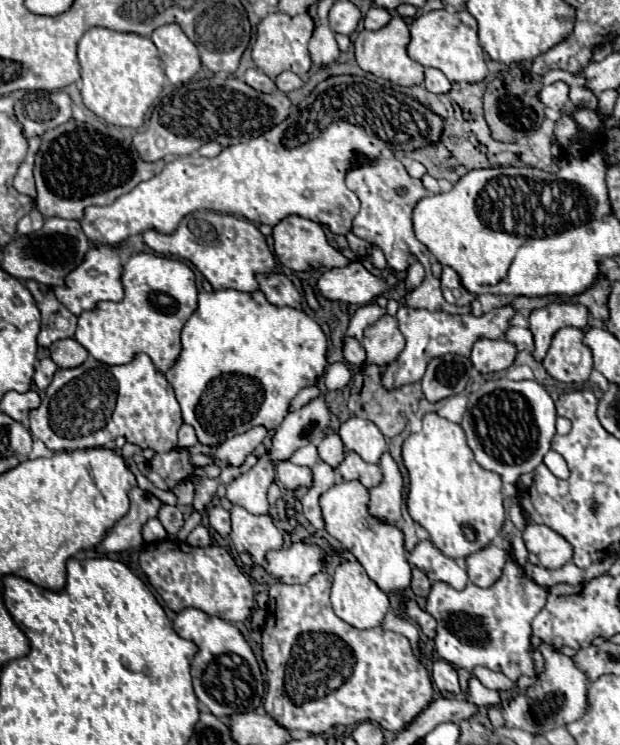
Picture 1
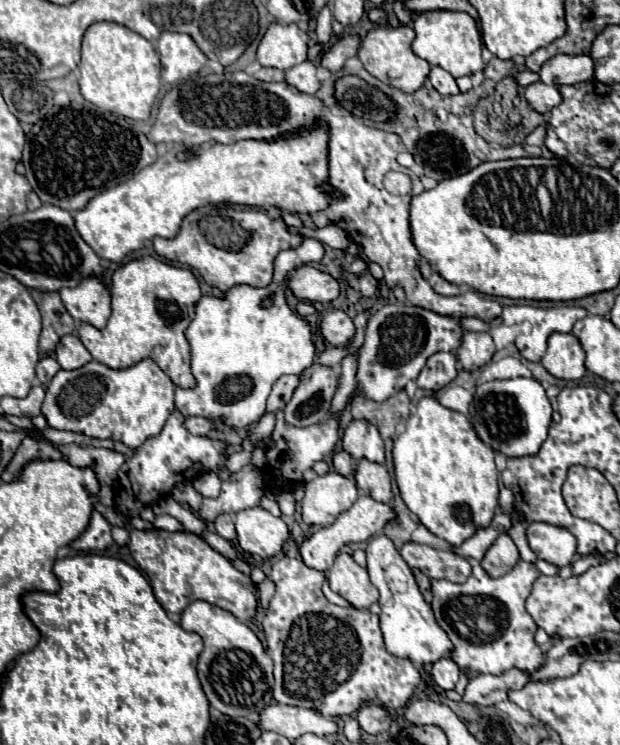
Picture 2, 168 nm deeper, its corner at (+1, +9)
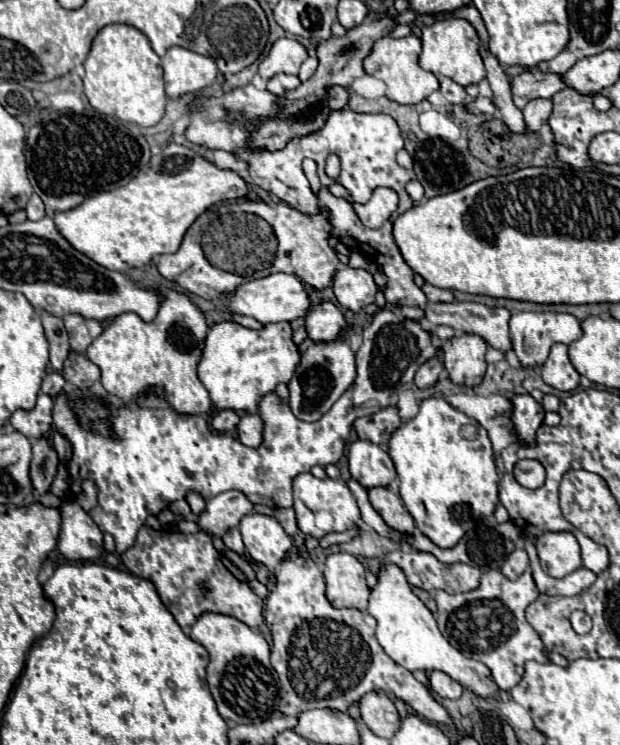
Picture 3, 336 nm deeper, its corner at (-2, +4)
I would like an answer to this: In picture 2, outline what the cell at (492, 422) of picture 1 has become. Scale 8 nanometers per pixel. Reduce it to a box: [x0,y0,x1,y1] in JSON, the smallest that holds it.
[470,378,552,458]

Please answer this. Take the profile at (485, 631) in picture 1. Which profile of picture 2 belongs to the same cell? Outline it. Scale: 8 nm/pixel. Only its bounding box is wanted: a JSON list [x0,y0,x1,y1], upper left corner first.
[432,560,546,674]

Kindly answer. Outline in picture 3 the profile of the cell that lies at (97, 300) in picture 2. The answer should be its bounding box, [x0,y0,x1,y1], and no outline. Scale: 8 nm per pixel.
[65,315,103,355]

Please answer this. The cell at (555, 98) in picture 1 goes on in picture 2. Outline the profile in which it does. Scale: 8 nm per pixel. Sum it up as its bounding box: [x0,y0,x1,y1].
[524,82,562,114]

